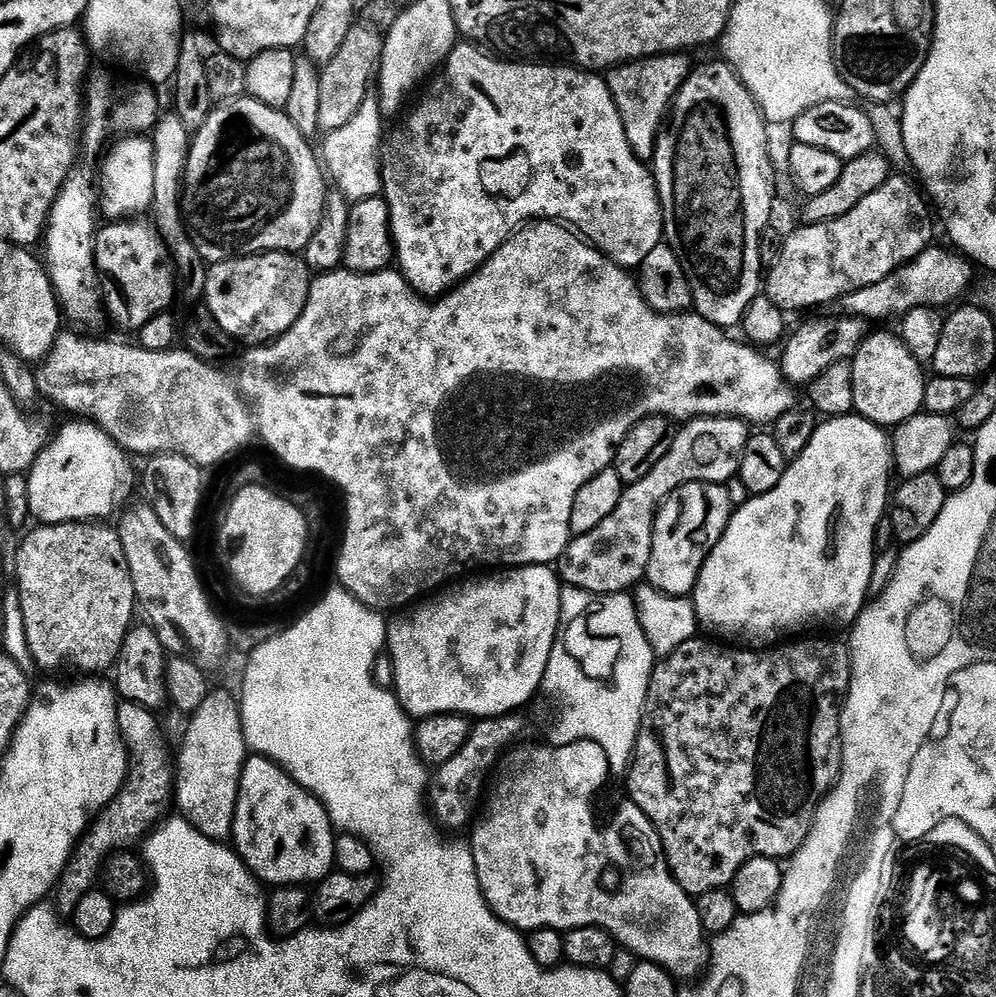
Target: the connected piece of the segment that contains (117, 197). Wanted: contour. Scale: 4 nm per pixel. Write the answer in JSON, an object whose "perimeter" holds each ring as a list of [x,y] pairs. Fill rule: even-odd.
{"perimeter":[[[144,134],[125,135],[107,149],[104,158],[104,169],[98,172],[99,211],[103,215],[105,212],[109,216],[107,219],[112,222],[125,218],[136,218],[144,214],[142,212],[146,210],[148,212],[153,207],[155,198],[155,146],[153,141]]]}

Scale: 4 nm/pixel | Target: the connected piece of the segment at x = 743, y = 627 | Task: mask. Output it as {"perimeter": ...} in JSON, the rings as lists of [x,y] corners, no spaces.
{"perimeter":[[[855,414],[825,419],[817,427],[814,438],[810,438],[810,446],[806,446],[806,450],[802,450],[800,457],[789,463],[787,470],[782,474],[782,482],[778,482],[778,486],[774,486],[774,490],[770,490],[766,494],[752,496],[744,505],[733,511],[722,538],[706,558],[696,583],[694,603],[699,627],[701,629],[709,628],[710,631],[717,632],[720,635],[717,637],[723,638],[725,641],[743,642],[748,646],[756,646],[759,645],[756,644],[759,640],[776,642],[781,638],[795,637],[797,635],[797,633],[795,634],[796,627],[799,624],[804,628],[816,628],[819,624],[845,624],[845,626],[855,624],[856,617],[864,611],[866,601],[870,596],[868,587],[878,551],[876,532],[880,524],[886,519],[886,513],[890,508],[892,480],[894,484],[894,449],[892,436],[885,429],[879,428],[877,424],[871,424],[868,420]]]}

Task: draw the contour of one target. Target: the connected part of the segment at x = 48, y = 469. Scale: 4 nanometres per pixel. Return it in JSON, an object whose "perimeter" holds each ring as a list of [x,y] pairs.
{"perimeter":[[[76,418],[73,424],[68,424],[56,437],[49,439],[44,445],[44,449],[40,451],[40,457],[32,463],[32,467],[28,469],[26,475],[28,478],[28,489],[30,490],[30,510],[32,516],[39,521],[40,524],[75,524],[77,522],[104,522],[109,518],[108,515],[116,508],[116,503],[120,500],[120,487],[124,484],[124,456],[125,449],[121,448],[99,424],[89,422],[84,418]]]}

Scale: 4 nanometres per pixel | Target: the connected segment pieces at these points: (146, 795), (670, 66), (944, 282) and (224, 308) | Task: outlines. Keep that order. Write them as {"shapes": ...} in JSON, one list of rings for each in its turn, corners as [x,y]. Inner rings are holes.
{"shapes":[[[[127,702],[121,703],[116,713],[119,739],[130,757],[130,767],[120,793],[95,817],[90,831],[76,845],[74,859],[60,876],[60,883],[54,892],[54,904],[64,918],[71,917],[78,901],[97,887],[96,879],[101,879],[101,869],[105,867],[108,857],[117,850],[135,849],[169,815],[168,807],[174,804],[174,756],[168,753],[164,745],[164,736],[156,721],[157,713],[151,708],[143,708],[141,704]]],[[[666,52],[658,56],[646,56],[642,60],[630,60],[607,69],[608,89],[618,106],[626,138],[639,160],[648,162],[655,157],[656,139],[662,135],[660,128],[673,107],[681,86],[692,75],[694,61],[684,52]]],[[[935,246],[925,248],[923,252],[916,255],[916,259],[897,268],[882,282],[874,282],[843,297],[842,305],[844,304],[845,310],[848,311],[845,313],[871,322],[871,320],[888,320],[891,316],[899,318],[905,316],[910,310],[919,308],[944,310],[963,301],[964,291],[972,280],[973,265],[963,255],[952,252]]],[[[265,252],[258,256],[242,256],[239,258],[225,258],[219,262],[213,263],[207,269],[208,280],[205,282],[205,292],[203,299],[208,302],[206,304],[207,311],[214,314],[214,318],[218,318],[218,322],[222,325],[222,330],[229,332],[238,342],[245,340],[248,346],[263,346],[273,340],[277,340],[286,330],[290,330],[290,326],[294,326],[294,322],[298,322],[298,318],[302,314],[302,310],[308,301],[308,285],[310,283],[310,272],[306,267],[303,259],[297,258],[292,254],[282,252]]]]}

